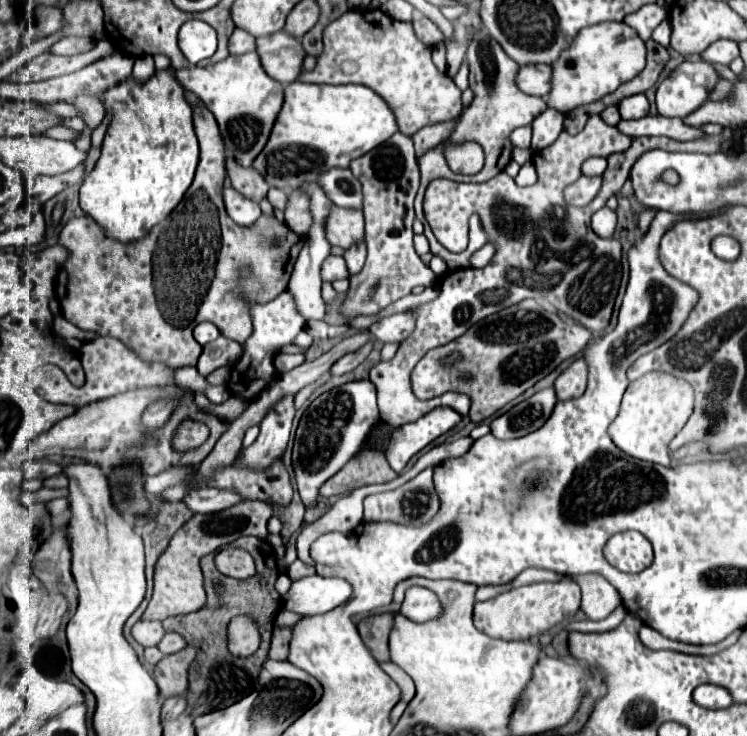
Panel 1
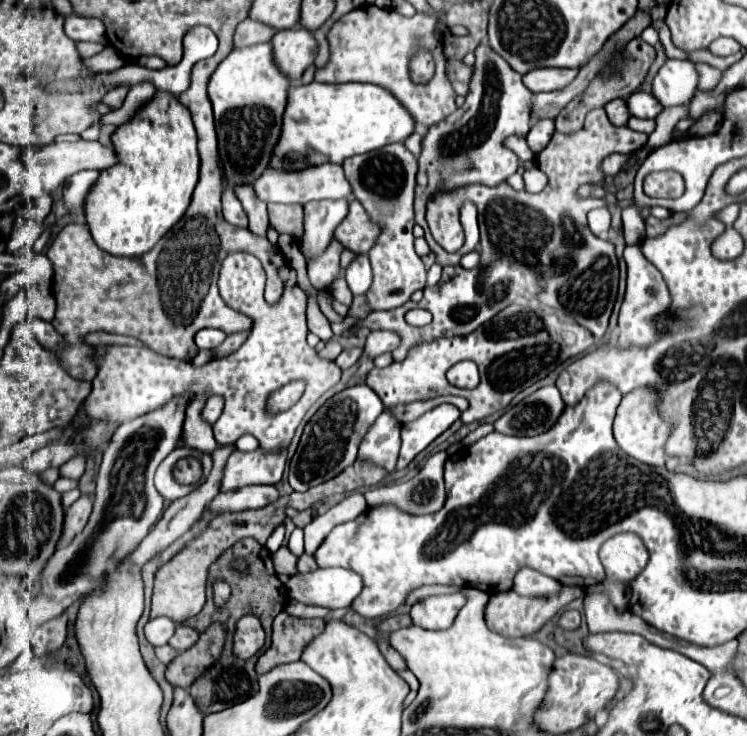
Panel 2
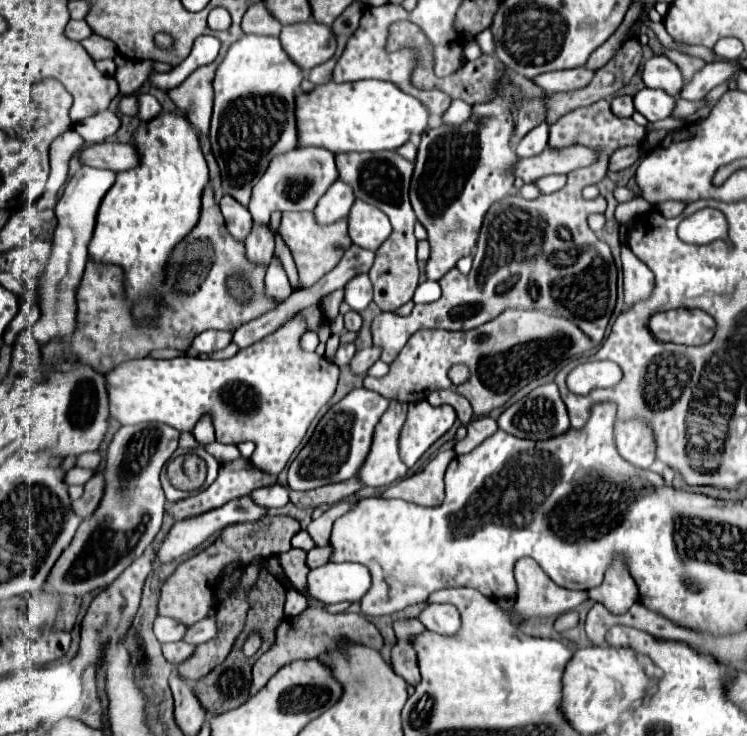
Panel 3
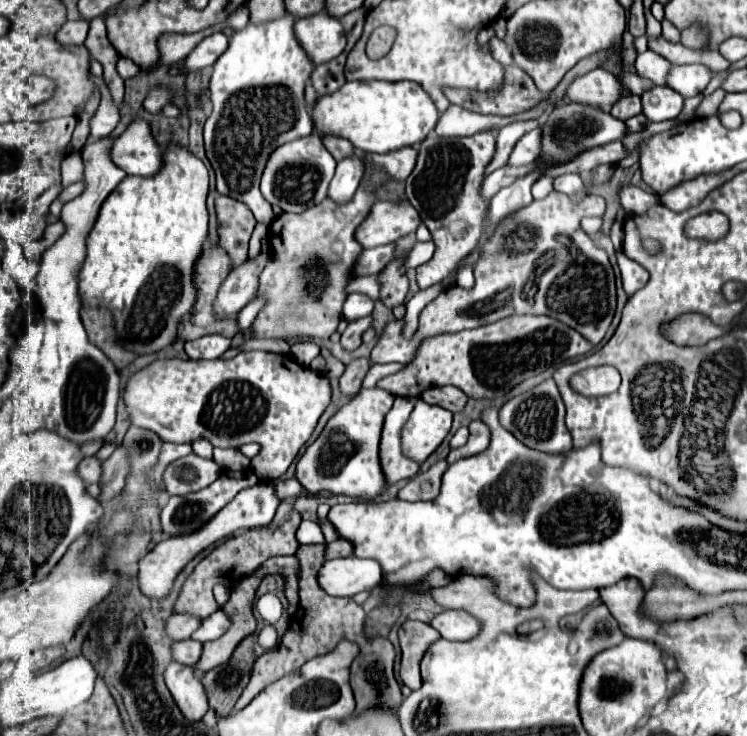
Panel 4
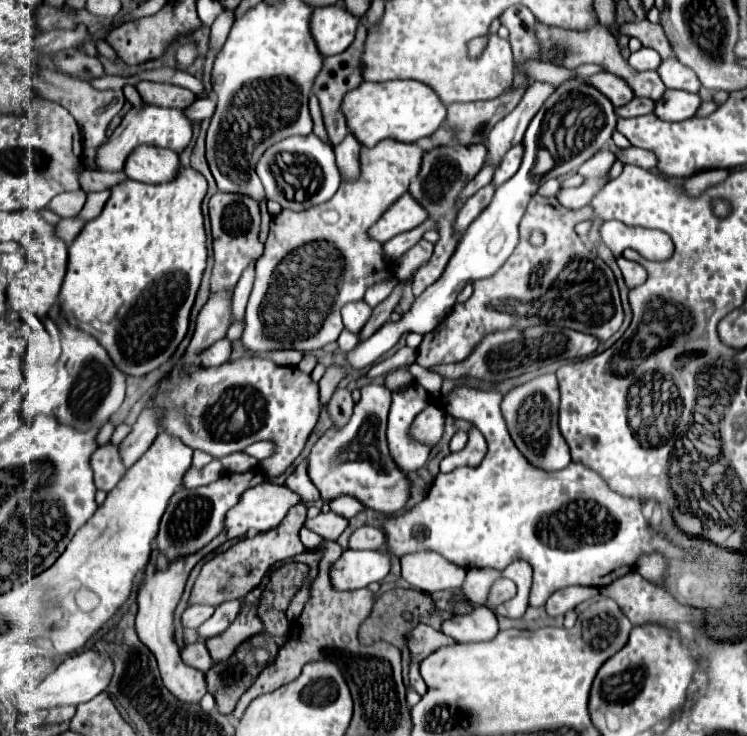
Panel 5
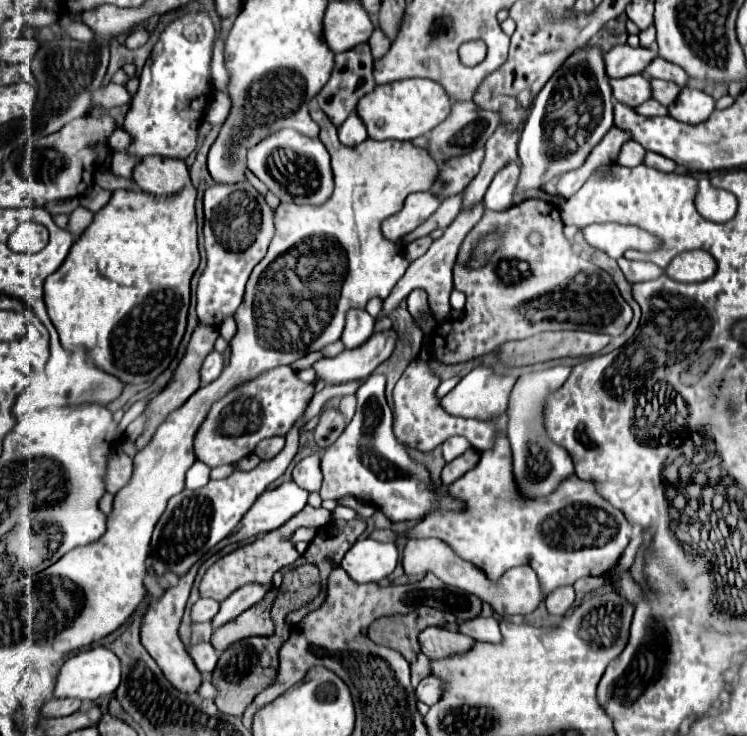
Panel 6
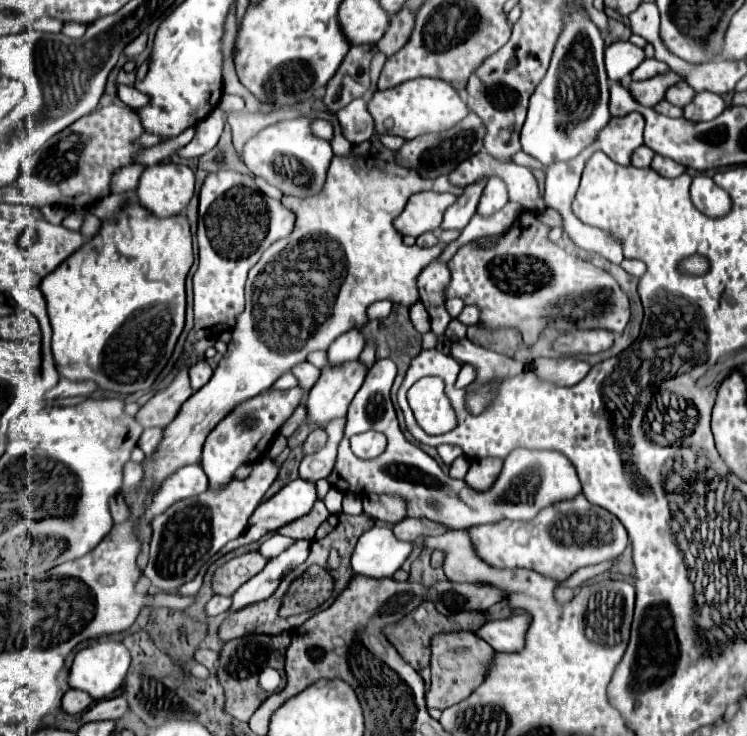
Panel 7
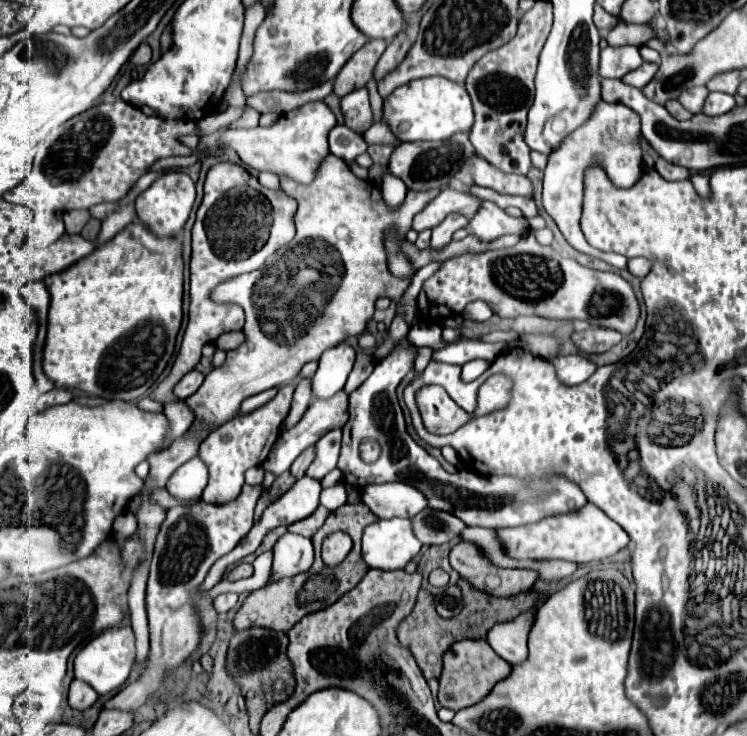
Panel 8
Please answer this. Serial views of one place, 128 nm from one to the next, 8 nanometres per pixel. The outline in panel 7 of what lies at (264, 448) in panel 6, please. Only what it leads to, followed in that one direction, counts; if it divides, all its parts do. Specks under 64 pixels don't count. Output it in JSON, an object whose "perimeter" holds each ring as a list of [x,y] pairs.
{"perimeter":[[[279,434],[273,441],[272,445],[269,447],[268,452],[266,452],[266,456],[274,460],[274,458],[276,458],[278,454],[282,453],[282,451],[286,448],[287,444],[287,438],[284,437],[282,434]]]}

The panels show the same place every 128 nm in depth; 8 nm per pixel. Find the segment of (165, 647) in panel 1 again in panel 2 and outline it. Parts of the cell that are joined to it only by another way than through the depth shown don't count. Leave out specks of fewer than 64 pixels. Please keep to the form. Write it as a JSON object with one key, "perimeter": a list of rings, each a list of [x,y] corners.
{"perimeter":[[[180,624],[180,626],[176,628],[176,632],[174,632],[174,638],[170,638],[168,644],[174,646],[174,648],[178,648],[180,652],[184,652],[184,650],[192,648],[192,646],[198,642],[198,638],[200,638],[200,632],[198,632],[196,628]]]}

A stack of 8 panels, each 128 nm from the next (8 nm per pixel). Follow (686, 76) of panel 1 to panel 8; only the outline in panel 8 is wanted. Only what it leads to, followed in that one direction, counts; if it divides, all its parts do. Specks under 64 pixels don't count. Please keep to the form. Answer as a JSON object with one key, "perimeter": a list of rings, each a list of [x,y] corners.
{"perimeter":[[[606,46],[600,54],[598,74],[600,74],[600,78],[622,78],[624,74],[640,68],[642,64],[644,64],[644,60],[642,60],[638,48]]]}

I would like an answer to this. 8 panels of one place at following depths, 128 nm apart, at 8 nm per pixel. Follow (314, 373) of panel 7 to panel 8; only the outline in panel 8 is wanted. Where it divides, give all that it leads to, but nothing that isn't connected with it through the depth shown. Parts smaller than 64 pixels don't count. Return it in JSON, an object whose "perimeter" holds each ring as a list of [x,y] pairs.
{"perimeter":[[[298,380],[296,384],[296,392],[294,392],[294,400],[292,400],[292,408],[290,408],[290,414],[286,416],[284,420],[284,430],[290,430],[292,426],[296,426],[300,422],[300,418],[304,416],[304,412],[308,410],[312,402],[312,396],[310,396],[310,380]]]}

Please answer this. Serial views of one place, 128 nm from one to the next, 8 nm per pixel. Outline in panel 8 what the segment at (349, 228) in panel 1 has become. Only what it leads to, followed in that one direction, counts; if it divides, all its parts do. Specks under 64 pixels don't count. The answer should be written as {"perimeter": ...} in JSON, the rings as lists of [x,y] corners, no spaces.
{"perimeter":[[[448,186],[418,216],[414,216],[412,228],[416,232],[430,230],[430,228],[438,226],[448,214],[460,214],[460,216],[472,218],[478,212],[480,204],[482,204],[482,200],[472,196],[470,192]]]}

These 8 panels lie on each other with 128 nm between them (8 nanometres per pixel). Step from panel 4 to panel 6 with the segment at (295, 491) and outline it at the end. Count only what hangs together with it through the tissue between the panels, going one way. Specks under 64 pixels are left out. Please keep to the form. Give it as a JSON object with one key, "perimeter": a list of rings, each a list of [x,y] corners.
{"perimeter":[[[312,454],[312,456],[306,456],[304,460],[300,460],[292,472],[292,478],[294,482],[308,490],[308,492],[314,492],[320,488],[322,484],[322,470],[320,470],[320,454]]]}

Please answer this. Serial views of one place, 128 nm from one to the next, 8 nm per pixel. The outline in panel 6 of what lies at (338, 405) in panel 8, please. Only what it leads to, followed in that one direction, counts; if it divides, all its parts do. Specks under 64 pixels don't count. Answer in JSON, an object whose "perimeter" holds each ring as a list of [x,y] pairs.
{"perimeter":[[[392,330],[374,334],[362,348],[344,350],[334,358],[322,358],[314,364],[316,378],[324,384],[344,384],[350,380],[368,378],[394,350],[396,334]]]}

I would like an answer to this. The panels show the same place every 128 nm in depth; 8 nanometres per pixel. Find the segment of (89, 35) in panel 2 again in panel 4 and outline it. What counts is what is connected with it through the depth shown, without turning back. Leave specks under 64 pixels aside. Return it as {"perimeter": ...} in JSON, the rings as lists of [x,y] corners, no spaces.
{"perimeter":[[[76,20],[76,22],[64,22],[62,28],[56,32],[56,42],[64,46],[82,46],[88,36],[88,22]]]}

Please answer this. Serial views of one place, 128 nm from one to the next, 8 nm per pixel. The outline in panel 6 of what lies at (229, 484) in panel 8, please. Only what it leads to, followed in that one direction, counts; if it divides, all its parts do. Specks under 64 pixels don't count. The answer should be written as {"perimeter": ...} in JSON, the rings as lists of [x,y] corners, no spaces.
{"perimeter":[[[290,366],[274,368],[262,376],[262,380],[252,380],[242,388],[230,392],[210,410],[206,424],[198,430],[194,440],[196,458],[210,468],[222,464],[236,464],[238,460],[250,456],[256,444],[268,436],[286,436],[292,424],[304,414],[310,398],[314,394],[314,384],[296,378]]]}

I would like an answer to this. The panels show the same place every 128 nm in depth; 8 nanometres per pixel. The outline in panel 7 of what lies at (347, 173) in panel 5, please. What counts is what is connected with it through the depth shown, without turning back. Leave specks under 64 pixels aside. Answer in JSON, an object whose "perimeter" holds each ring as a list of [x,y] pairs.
{"perimeter":[[[364,98],[352,100],[348,106],[340,108],[336,116],[342,128],[342,136],[350,144],[362,144],[374,136],[374,118],[370,116]]]}

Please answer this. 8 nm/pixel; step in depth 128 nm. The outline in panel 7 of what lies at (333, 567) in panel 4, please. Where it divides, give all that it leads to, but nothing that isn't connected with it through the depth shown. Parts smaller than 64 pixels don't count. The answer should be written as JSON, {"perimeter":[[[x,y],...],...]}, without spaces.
{"perimeter":[[[374,526],[364,532],[352,554],[354,574],[372,578],[392,576],[412,554],[412,542],[398,540],[388,526]]]}

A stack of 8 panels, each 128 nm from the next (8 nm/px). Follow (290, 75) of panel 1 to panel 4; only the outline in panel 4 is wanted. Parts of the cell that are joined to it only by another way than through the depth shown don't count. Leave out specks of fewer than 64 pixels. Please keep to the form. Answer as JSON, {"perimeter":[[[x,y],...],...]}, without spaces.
{"perimeter":[[[328,12],[298,18],[296,36],[298,40],[302,40],[302,46],[306,48],[306,54],[314,60],[314,64],[332,60],[346,48],[346,34],[342,24]]]}

